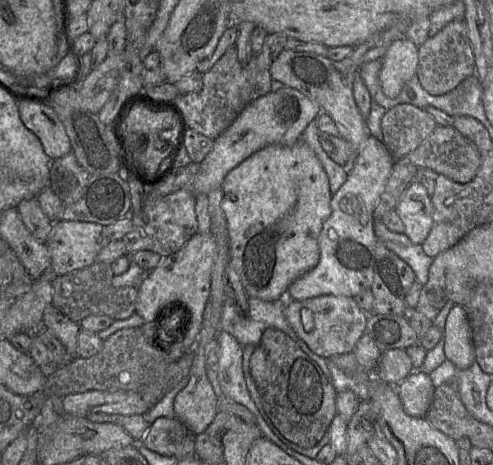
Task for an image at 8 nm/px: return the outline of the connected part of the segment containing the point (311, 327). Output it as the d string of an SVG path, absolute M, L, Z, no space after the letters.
M320 295L300 301L289 299L284 314L297 336L315 354L326 359L338 354L352 352L366 331L369 317L358 306L353 297L335 295Z

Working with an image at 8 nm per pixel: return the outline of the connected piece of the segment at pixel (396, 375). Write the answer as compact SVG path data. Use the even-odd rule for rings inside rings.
M393 349L382 352L376 366L376 376L383 382L397 386L414 367L405 349Z

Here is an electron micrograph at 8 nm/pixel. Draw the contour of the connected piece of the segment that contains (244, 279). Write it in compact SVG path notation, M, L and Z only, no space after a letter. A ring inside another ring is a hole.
M302 141L292 146L269 145L253 153L225 176L222 210L227 220L230 263L248 297L273 301L285 298L288 287L317 266L319 235L331 215L332 194L327 174L314 153Z

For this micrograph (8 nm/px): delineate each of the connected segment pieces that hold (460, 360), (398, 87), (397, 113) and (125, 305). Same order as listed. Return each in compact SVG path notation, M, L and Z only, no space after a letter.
M454 305L443 329L444 353L457 368L466 369L475 362L471 329L465 307Z
M406 38L396 39L381 60L379 84L389 98L397 97L407 82L417 75L418 47Z
M398 104L381 119L382 142L394 160L414 151L438 126L434 118L412 104Z
M94 262L82 269L56 275L52 279L52 304L65 316L80 323L89 315L107 315L113 320L127 319L136 313L137 289L133 286L114 287L111 264Z

